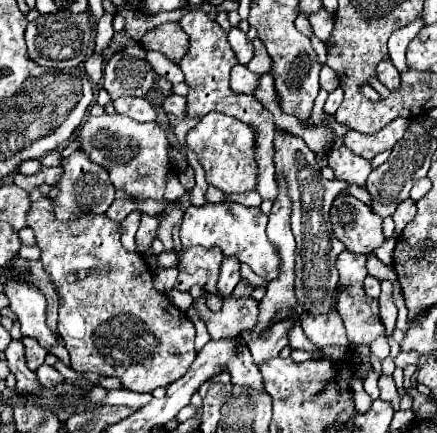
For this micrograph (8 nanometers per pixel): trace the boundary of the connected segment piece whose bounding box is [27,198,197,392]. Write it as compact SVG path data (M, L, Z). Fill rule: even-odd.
M39 198L31 204L27 226L35 232L43 268L61 302L59 334L69 350L73 370L119 378L121 386L133 392L153 392L159 386L167 388L189 370L189 364L197 356L193 346L195 328L167 296L153 290L153 276L145 258L123 248L119 222L97 214L87 214L77 222L59 222L51 210L51 198Z

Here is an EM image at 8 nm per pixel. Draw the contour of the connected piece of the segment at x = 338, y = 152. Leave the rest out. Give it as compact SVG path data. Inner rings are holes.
M345 146L333 148L327 154L327 160L335 172L335 178L345 180L347 184L355 184L355 186L365 186L365 180L373 170L365 158L359 158L357 154L347 150Z

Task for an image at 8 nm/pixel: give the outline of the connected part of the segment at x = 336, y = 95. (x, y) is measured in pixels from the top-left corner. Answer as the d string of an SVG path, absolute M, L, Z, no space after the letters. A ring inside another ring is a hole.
M337 88L335 92L331 92L331 94L329 94L329 98L327 98L327 102L325 102L323 110L325 110L327 114L333 114L333 112L339 108L341 100L343 100L343 90L341 90L341 88Z

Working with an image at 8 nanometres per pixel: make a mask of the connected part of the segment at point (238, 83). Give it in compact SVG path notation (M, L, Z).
M237 64L231 70L231 88L235 94L255 94L255 90L259 86L259 78L261 78L259 74L253 74L245 66Z

